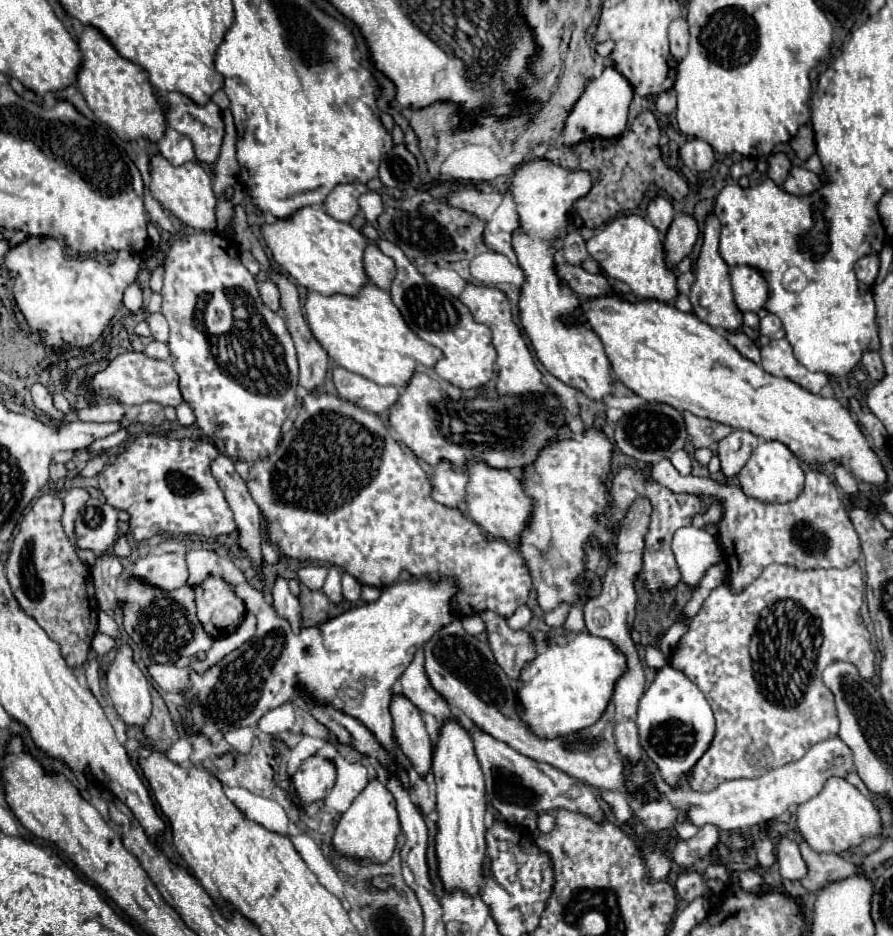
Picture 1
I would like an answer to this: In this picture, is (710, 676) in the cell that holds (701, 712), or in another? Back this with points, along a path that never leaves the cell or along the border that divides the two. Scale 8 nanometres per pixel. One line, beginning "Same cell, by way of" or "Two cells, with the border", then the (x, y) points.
Two cells, with the border (672, 667), (684, 673), (687, 679), (699, 688), (699, 691), (705, 695), (713, 710), (716, 731), (709, 748), (705, 752)

